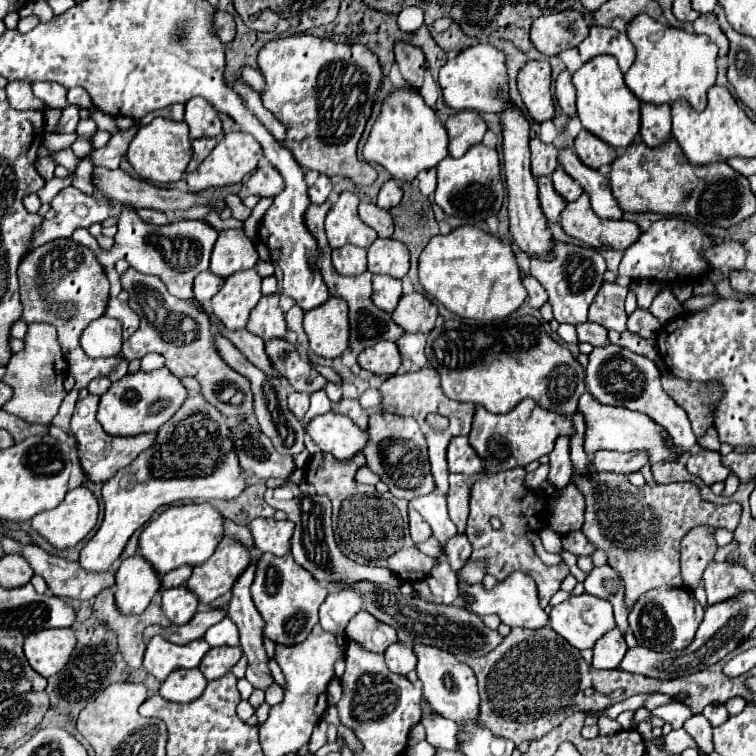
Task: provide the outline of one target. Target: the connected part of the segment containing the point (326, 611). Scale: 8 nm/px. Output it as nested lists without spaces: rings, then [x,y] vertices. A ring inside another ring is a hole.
[[[342,588],[340,592],[330,594],[320,606],[320,626],[326,632],[342,632],[350,618],[364,608],[362,594],[354,588]]]

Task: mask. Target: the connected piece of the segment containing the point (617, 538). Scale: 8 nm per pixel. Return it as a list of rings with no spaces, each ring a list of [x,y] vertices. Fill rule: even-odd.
[[[588,468],[586,474],[574,470],[572,476],[576,488],[586,500],[584,508],[584,536],[600,550],[606,550],[608,564],[620,572],[626,584],[628,608],[634,600],[656,586],[682,586],[680,576],[680,540],[690,528],[708,524],[712,528],[736,530],[740,520],[740,506],[716,506],[700,500],[700,492],[694,484],[674,482],[666,486],[636,488],[624,474],[600,472]]]

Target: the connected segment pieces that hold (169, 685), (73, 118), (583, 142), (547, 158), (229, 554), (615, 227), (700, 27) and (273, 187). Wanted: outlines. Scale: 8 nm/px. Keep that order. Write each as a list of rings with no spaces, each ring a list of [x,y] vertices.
[[[198,668],[192,670],[174,670],[166,682],[160,686],[160,696],[170,700],[170,702],[192,702],[196,700],[204,688],[206,688],[206,678]]]
[[[68,106],[62,110],[60,116],[60,124],[52,130],[56,134],[66,134],[66,132],[76,132],[76,124],[78,124],[80,116],[78,116],[78,106]]]
[[[582,130],[574,142],[574,154],[586,164],[588,168],[598,170],[604,164],[612,164],[616,158],[616,150],[608,144],[602,144],[596,136],[590,136],[590,132]]]
[[[540,138],[530,140],[530,154],[532,154],[532,174],[550,176],[558,162],[558,148],[554,144],[544,144]]]
[[[224,536],[216,552],[204,564],[194,566],[188,588],[198,594],[202,604],[210,604],[234,586],[250,560],[250,550],[240,540]]]
[[[586,194],[578,200],[568,202],[560,214],[562,230],[584,242],[590,248],[608,248],[608,250],[626,250],[640,236],[640,230],[634,222],[628,220],[598,220]]]
[[[714,14],[700,16],[698,20],[694,20],[692,26],[694,26],[696,34],[706,34],[720,48],[720,52],[718,52],[720,56],[726,56],[726,52],[728,52],[728,40],[726,40],[724,32],[718,28],[718,20],[716,20]]]
[[[264,160],[264,162],[250,174],[248,182],[242,184],[238,196],[240,196],[240,198],[246,198],[246,196],[250,196],[250,194],[256,194],[256,196],[260,196],[260,198],[264,198],[264,196],[272,196],[272,198],[274,198],[274,196],[278,196],[278,194],[282,192],[282,188],[284,188],[284,180],[282,180],[280,172],[278,172],[270,162]]]

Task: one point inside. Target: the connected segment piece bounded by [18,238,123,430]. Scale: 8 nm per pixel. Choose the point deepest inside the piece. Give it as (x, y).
(62, 283)

